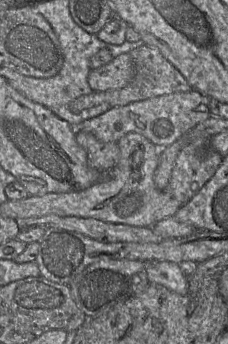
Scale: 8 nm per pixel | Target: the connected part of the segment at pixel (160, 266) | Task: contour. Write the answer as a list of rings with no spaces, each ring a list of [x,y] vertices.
[[[149,261],[146,263],[146,272],[150,283],[162,285],[181,295],[188,292],[188,275],[183,266],[169,261]]]

